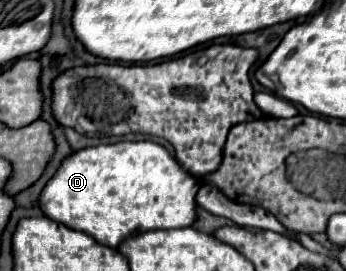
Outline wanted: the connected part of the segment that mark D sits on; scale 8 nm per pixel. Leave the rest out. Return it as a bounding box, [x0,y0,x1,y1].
[39,142,197,248]

